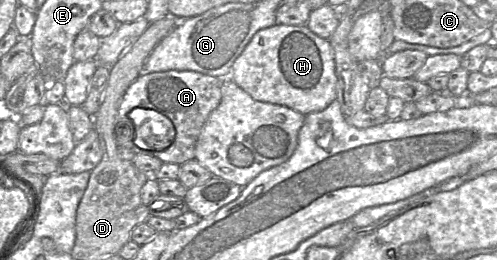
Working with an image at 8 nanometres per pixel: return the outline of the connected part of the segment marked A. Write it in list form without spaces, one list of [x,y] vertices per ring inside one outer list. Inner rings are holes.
[[[170,70],[142,73],[126,90],[118,107],[115,124],[118,146],[128,148],[135,154],[156,157],[163,163],[182,165],[194,159],[199,134],[211,113],[221,102],[222,80],[195,71]],[[137,107],[155,110],[172,121],[176,136],[170,147],[162,151],[147,151],[135,145],[133,142],[135,127],[128,113]]]

